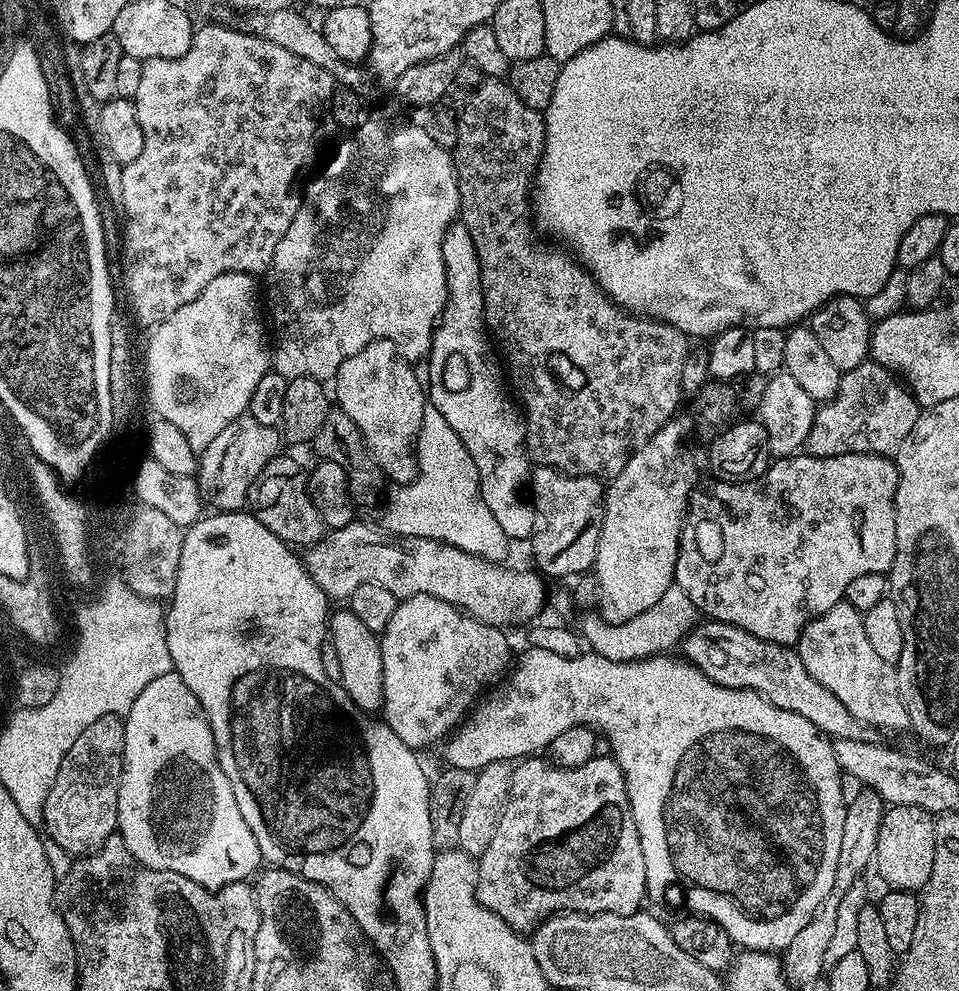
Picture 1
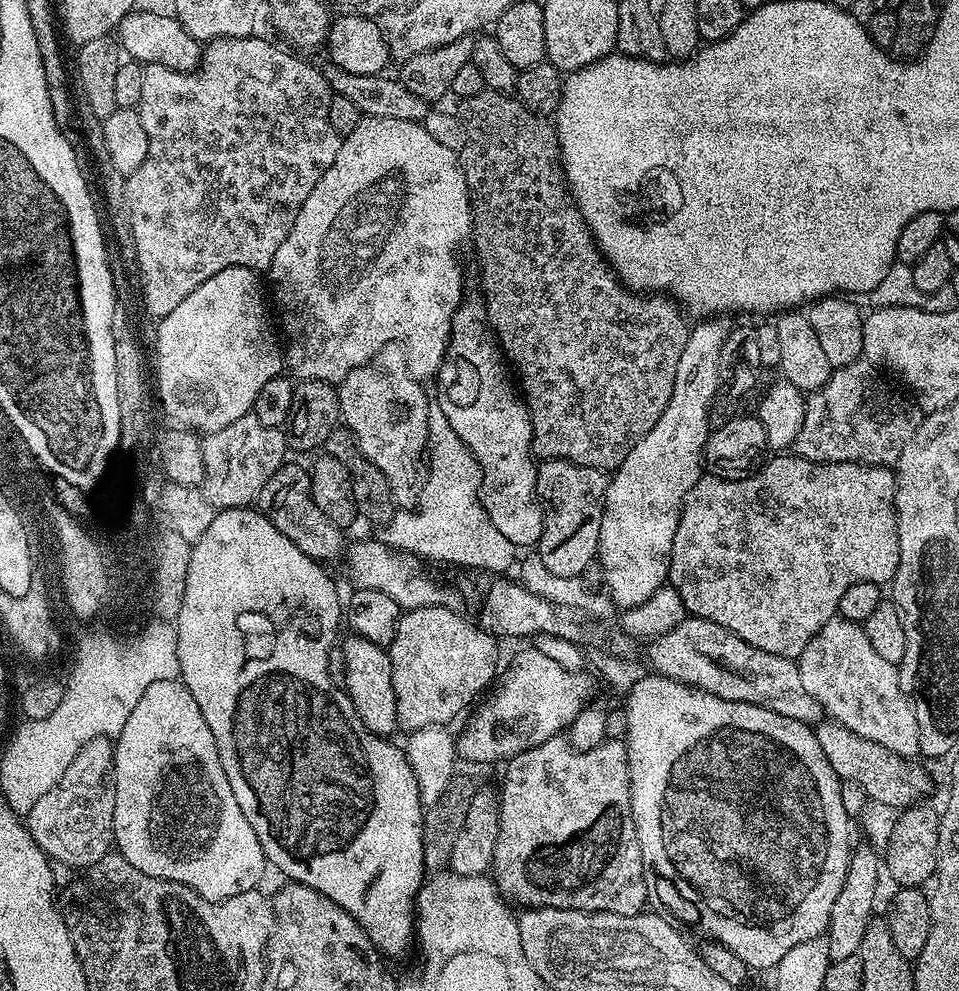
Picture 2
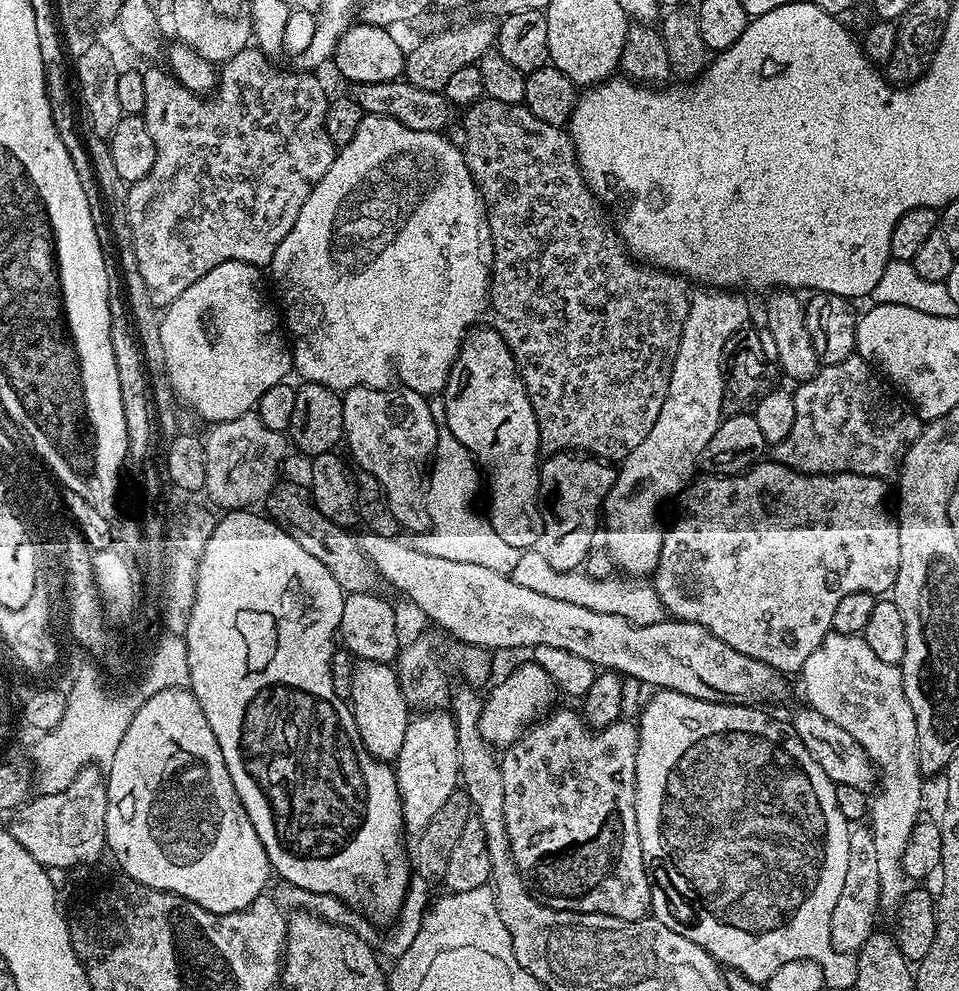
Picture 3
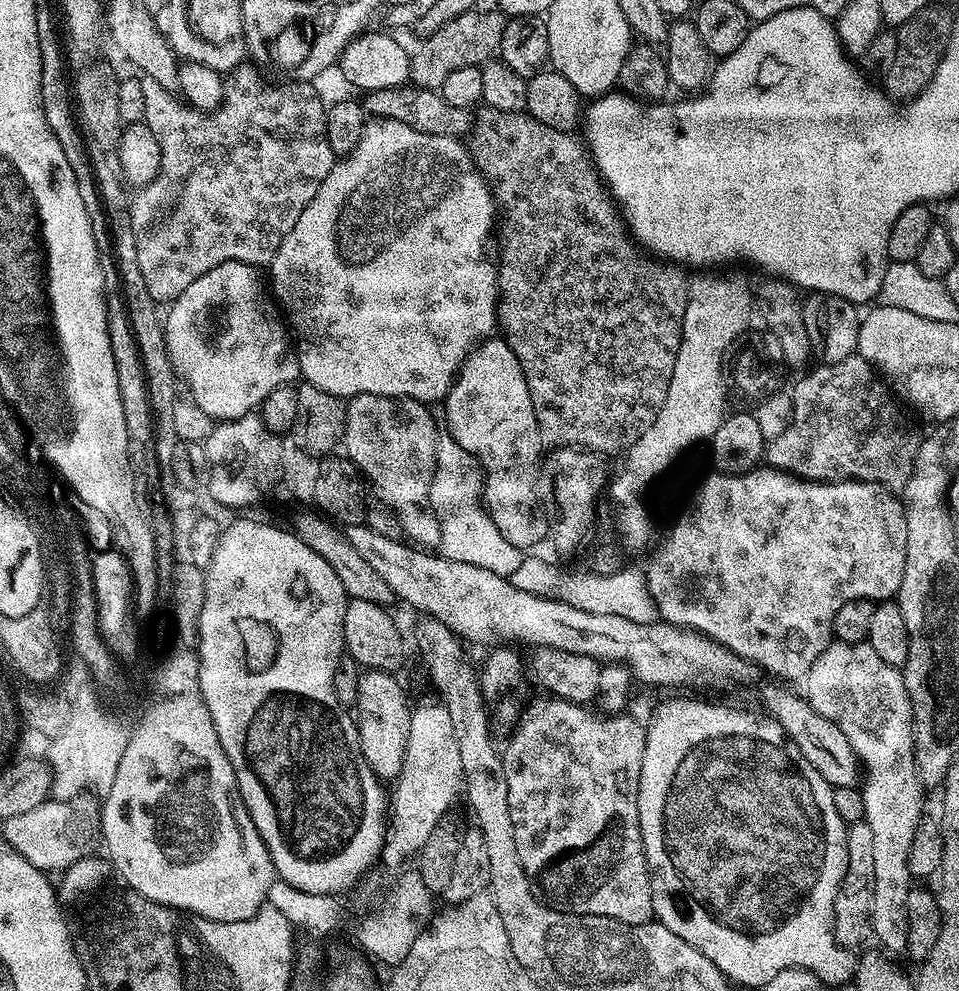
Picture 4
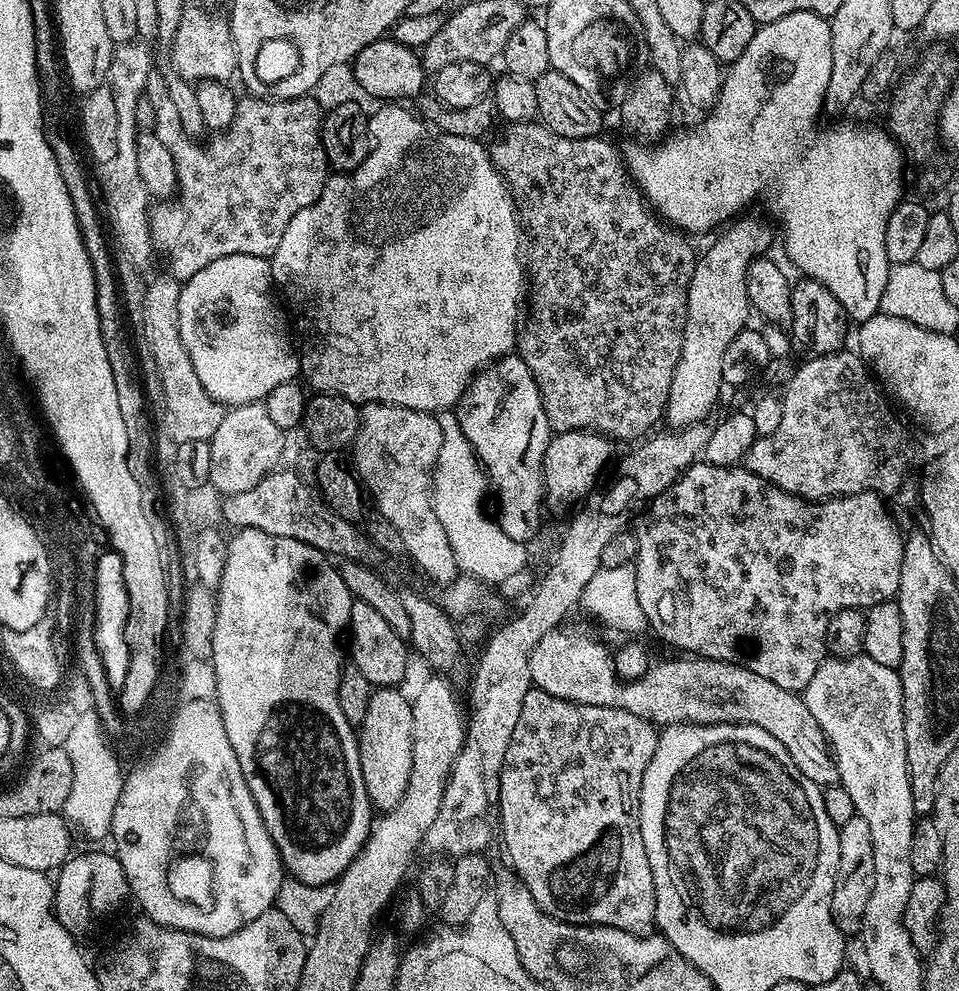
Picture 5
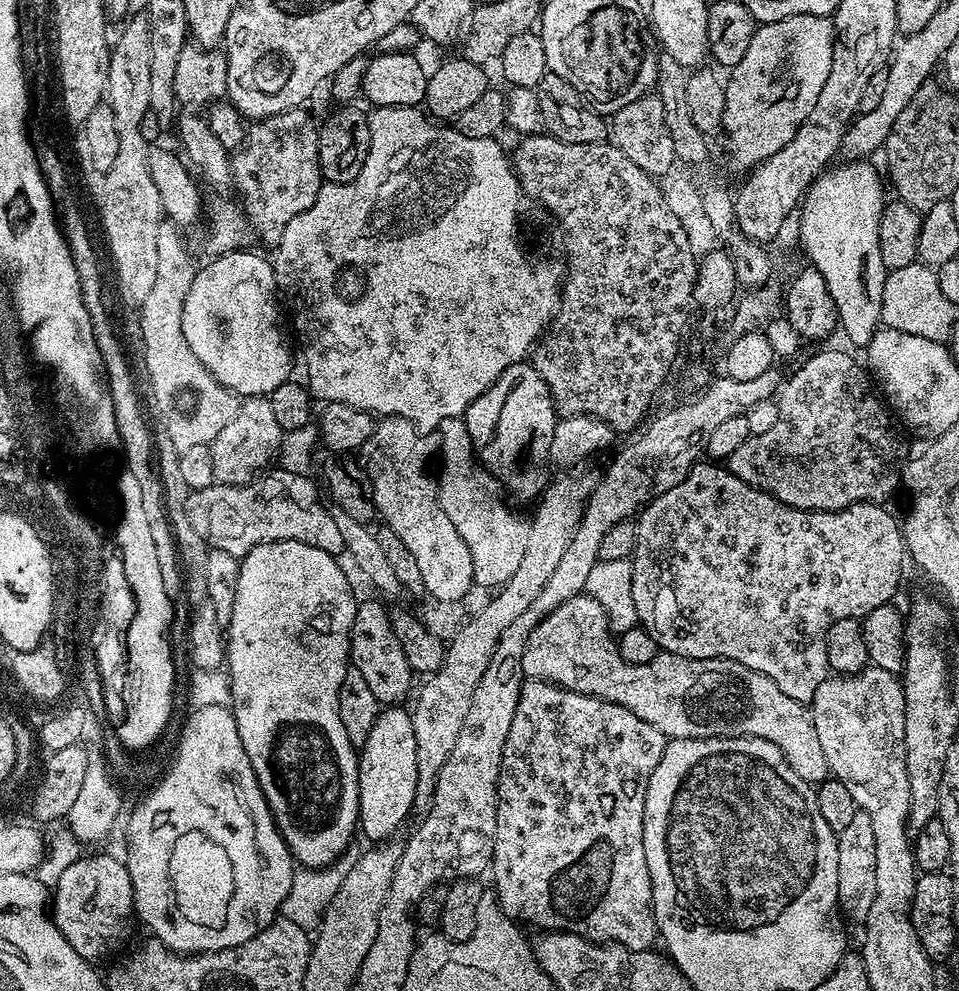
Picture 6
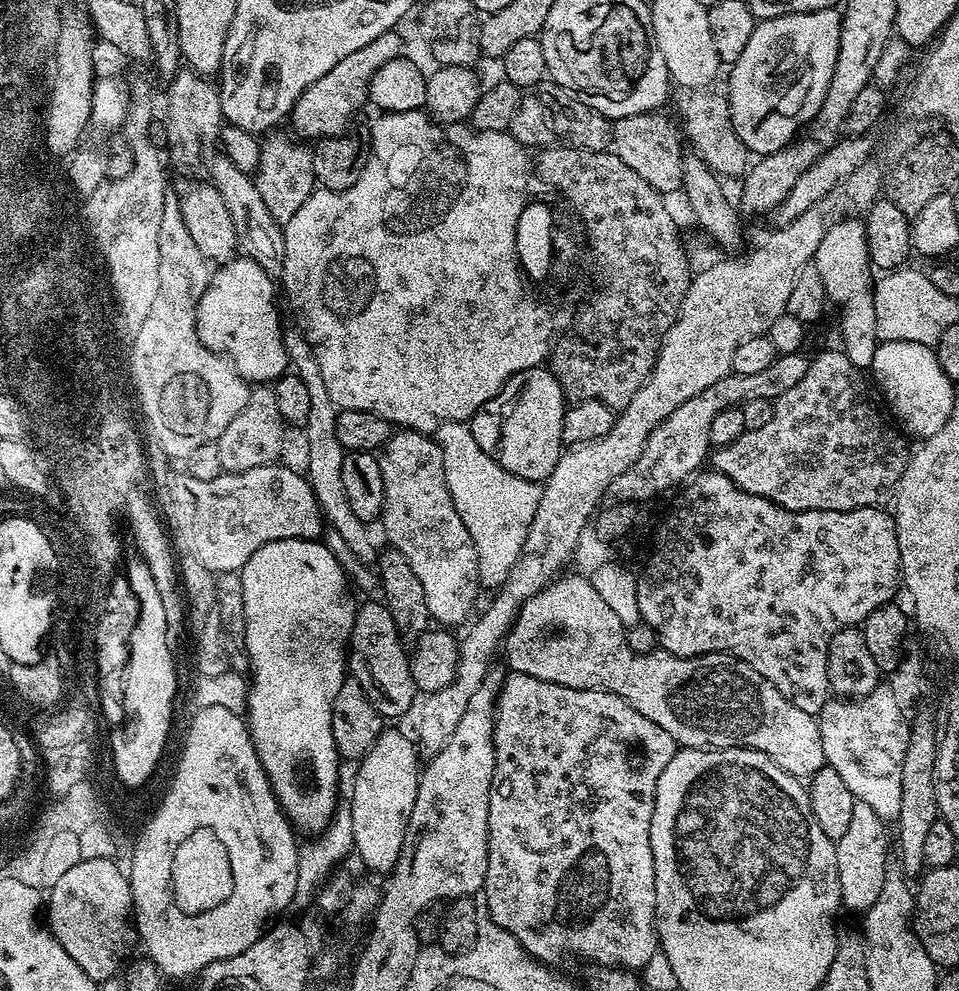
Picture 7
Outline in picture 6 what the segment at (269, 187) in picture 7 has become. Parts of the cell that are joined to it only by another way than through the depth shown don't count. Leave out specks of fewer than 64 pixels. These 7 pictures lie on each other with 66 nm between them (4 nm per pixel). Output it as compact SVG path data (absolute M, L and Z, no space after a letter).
M303 107L291 108L282 114L274 114L265 120L255 121L247 129L244 147L232 156L232 174L234 185L244 199L244 212L234 205L228 204L220 208L212 216L212 229L208 232L208 244L213 248L213 253L234 252L244 250L255 236L261 236L269 246L280 243L280 233L302 210L314 206L314 198L318 198L322 177L320 163L318 162L318 131L317 121L312 121L312 116Z

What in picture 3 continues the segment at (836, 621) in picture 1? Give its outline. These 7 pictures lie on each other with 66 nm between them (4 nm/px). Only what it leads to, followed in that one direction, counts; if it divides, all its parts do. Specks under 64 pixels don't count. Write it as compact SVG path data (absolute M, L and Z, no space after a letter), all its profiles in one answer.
M831 631L826 639L806 658L802 669L804 676L804 696L812 711L830 718L850 734L866 750L878 773L878 787L870 800L870 827L874 833L874 847L878 857L878 886L880 887L880 906L888 914L899 908L906 891L904 875L904 854L914 830L916 821L921 819L920 812L920 780L922 773L918 762L918 726L914 718L914 710L910 710L910 702L906 698L906 690L902 682L899 667L890 662L882 662L882 658L874 655L874 650L866 646L863 635L851 636Z

